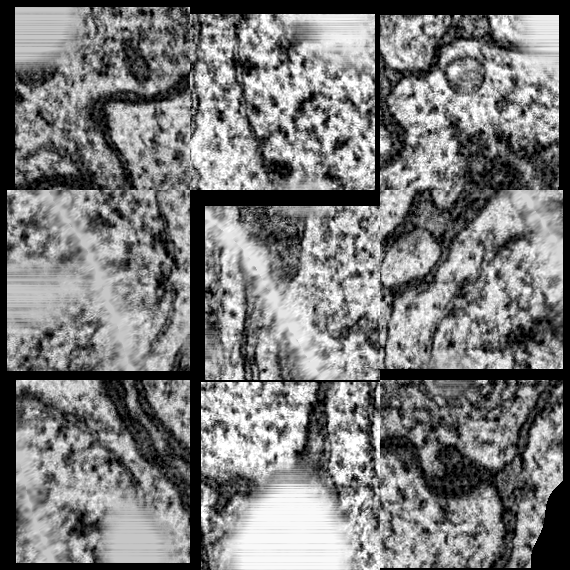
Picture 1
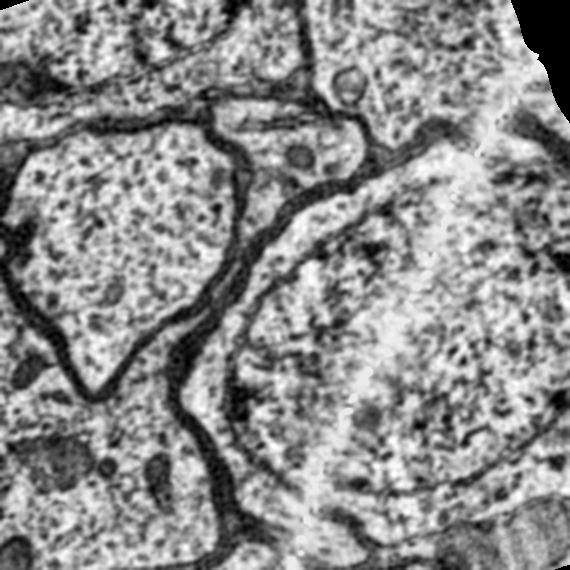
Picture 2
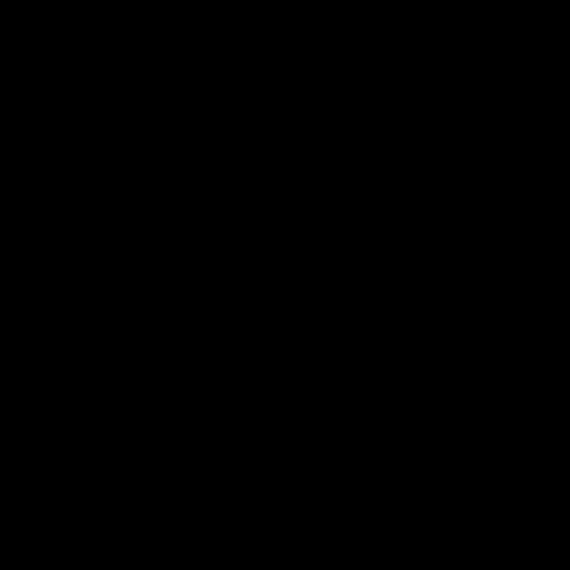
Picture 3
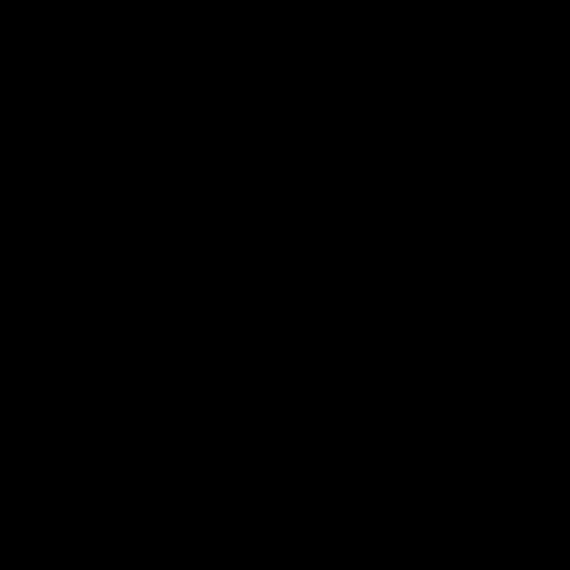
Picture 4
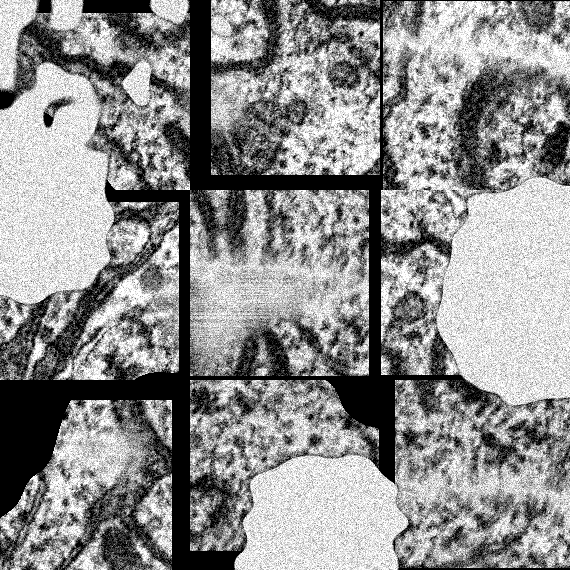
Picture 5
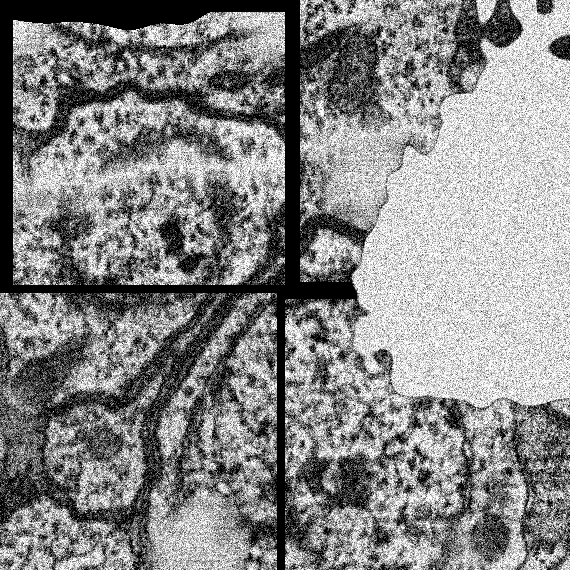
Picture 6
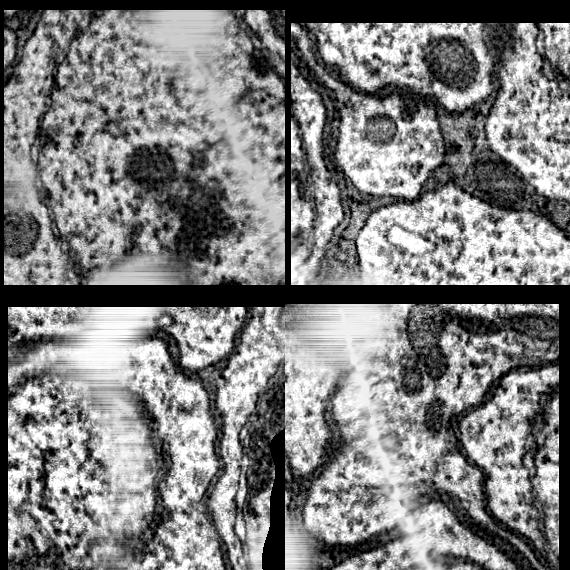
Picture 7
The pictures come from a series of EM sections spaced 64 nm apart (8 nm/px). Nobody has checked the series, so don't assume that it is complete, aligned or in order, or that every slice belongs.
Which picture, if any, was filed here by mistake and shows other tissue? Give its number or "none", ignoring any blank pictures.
none

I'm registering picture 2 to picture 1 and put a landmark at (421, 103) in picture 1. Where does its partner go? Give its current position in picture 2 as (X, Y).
(385, 112)

